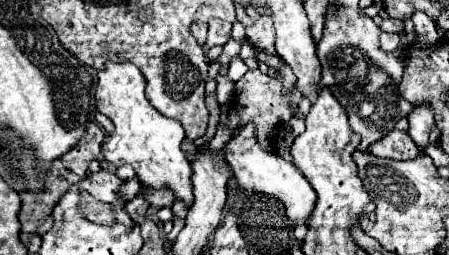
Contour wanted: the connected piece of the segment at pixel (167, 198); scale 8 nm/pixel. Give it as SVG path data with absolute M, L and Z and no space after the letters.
M142 189L142 195L144 195L144 199L152 205L152 207L156 207L156 209L162 209L162 207L170 207L172 203L174 203L174 195L170 193L170 191L166 191L166 189L158 189L158 191L154 191L154 189Z

